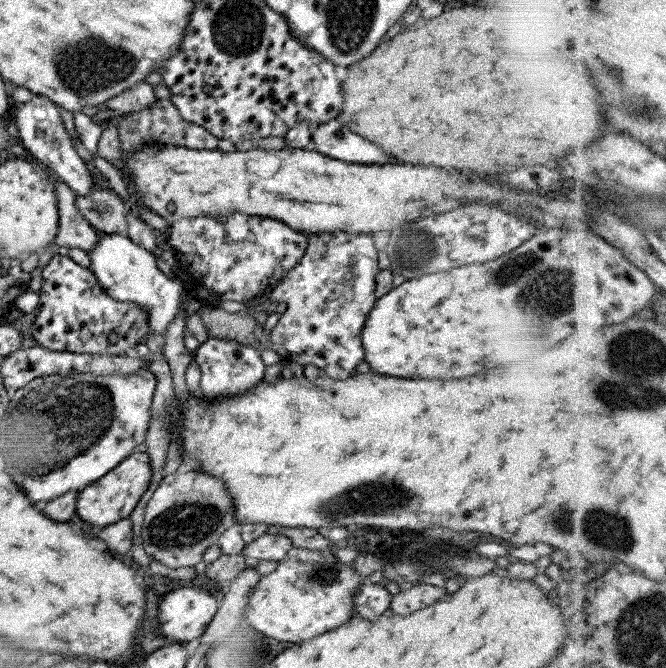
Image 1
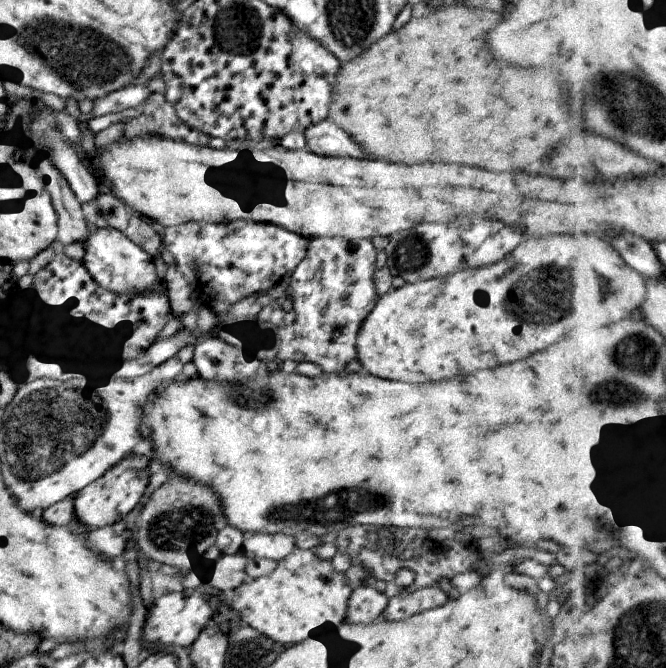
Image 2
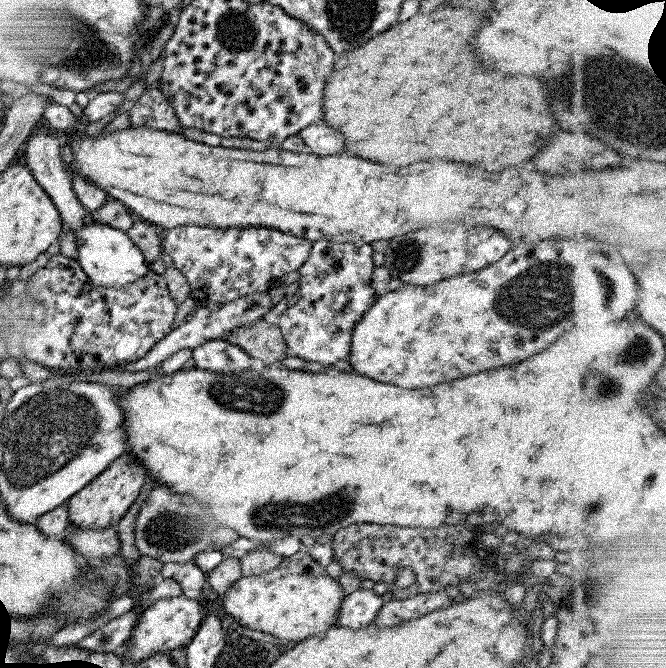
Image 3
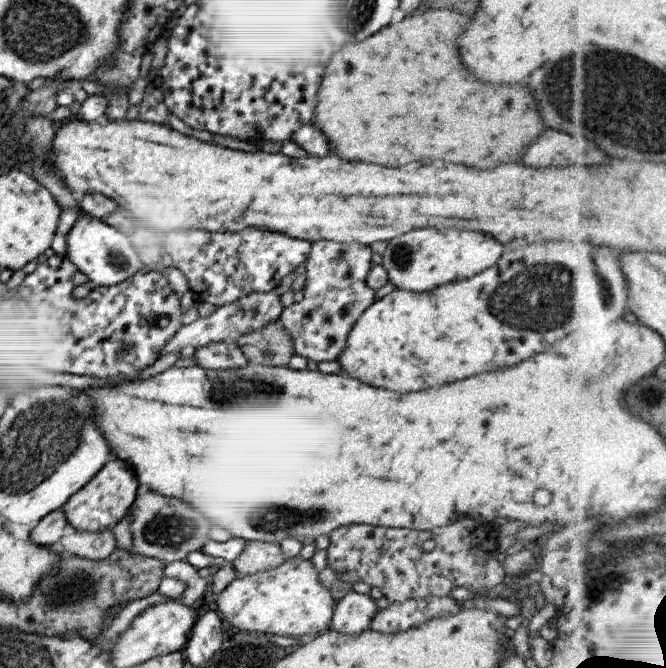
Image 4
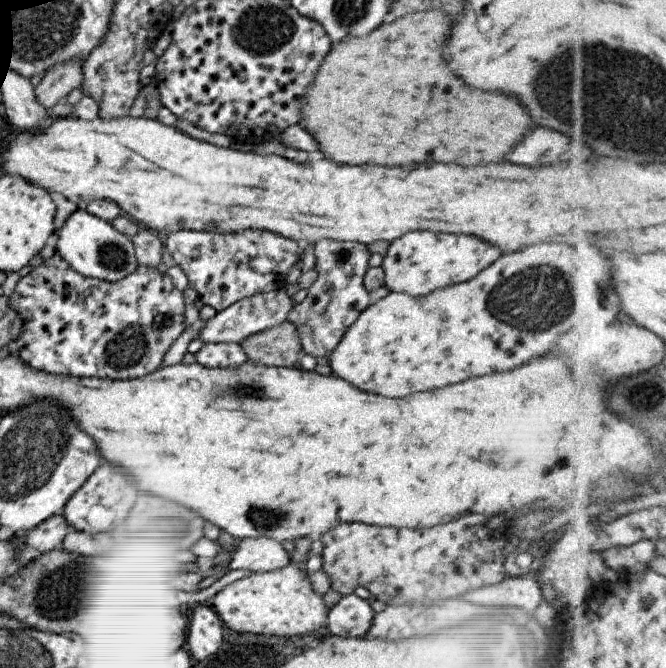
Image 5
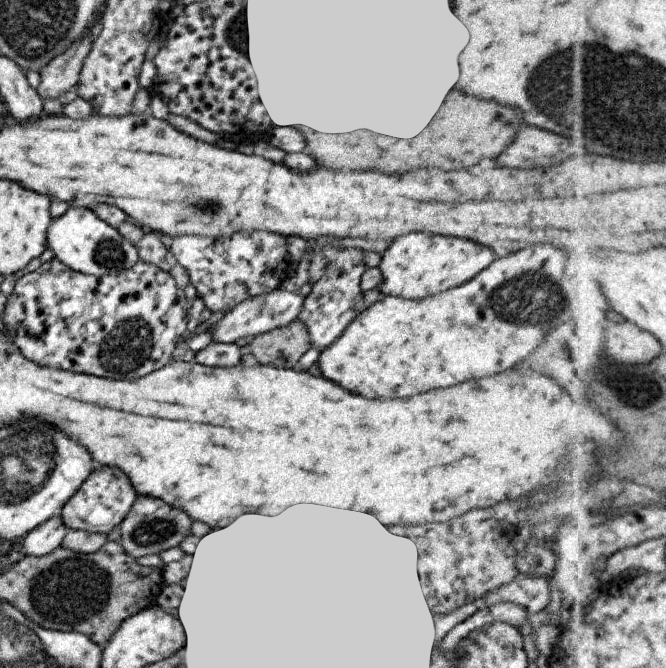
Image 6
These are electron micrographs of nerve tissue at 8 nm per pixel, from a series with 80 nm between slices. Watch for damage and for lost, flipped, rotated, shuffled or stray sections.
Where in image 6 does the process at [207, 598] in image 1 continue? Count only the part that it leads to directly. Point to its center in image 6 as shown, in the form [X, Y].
[147, 637]

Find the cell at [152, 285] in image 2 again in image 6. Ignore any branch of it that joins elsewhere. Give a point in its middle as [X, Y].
[78, 238]

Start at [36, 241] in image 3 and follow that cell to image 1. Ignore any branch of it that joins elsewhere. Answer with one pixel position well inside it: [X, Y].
[14, 215]

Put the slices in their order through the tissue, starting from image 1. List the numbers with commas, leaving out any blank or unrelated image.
1, 2, 3, 4, 5, 6

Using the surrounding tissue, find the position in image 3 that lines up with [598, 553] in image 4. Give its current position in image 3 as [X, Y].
[598, 553]

